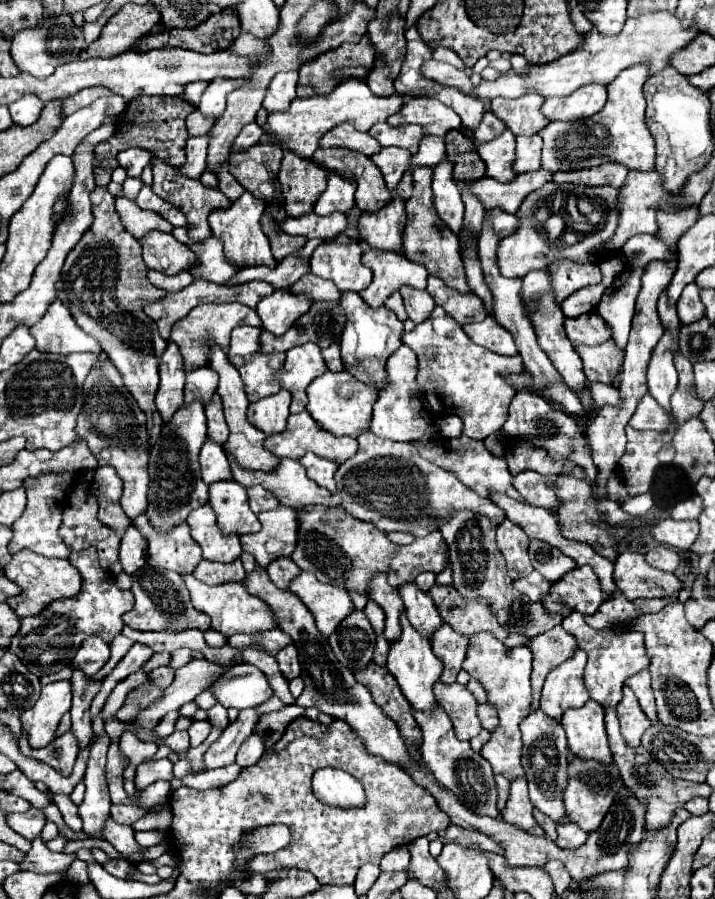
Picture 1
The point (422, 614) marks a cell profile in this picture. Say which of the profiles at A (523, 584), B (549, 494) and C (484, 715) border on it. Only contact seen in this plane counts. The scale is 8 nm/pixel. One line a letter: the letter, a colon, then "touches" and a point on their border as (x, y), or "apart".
A: apart
B: apart
C: apart

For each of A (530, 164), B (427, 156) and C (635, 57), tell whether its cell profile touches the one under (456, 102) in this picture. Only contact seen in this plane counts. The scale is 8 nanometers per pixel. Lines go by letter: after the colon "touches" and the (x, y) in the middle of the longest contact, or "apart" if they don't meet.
A: apart
B: apart
C: touches (477, 98)

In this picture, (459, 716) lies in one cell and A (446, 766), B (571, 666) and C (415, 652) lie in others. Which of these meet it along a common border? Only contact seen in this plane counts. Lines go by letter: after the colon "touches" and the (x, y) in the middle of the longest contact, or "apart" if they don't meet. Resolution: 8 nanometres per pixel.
A: touches (452, 725)
B: apart
C: touches (434, 694)

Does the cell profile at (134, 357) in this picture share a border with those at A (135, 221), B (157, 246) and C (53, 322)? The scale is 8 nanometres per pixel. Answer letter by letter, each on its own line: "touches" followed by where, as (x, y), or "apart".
A: touches (123, 223)
B: touches (142, 255)
C: touches (78, 324)

